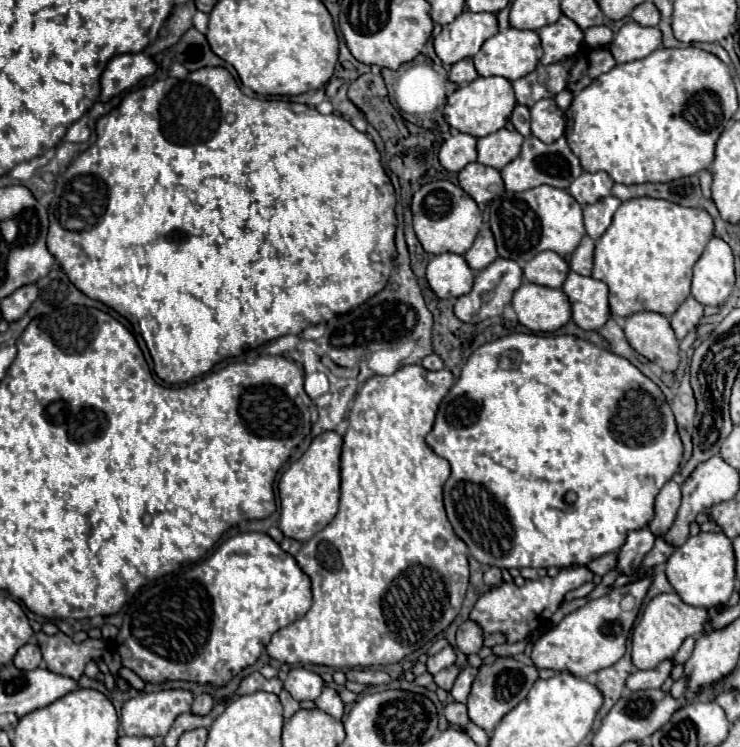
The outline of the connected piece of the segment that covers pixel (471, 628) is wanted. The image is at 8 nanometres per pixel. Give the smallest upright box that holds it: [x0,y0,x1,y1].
[455,620,483,654]

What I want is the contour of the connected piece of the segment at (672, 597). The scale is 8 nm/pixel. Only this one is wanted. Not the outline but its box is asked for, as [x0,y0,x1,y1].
[631,592,707,670]

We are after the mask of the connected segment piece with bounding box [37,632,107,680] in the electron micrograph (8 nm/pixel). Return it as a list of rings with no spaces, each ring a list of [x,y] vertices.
[[[43,632],[37,634],[37,642],[43,652],[43,662],[47,670],[69,676],[71,680],[79,680],[83,676],[85,664],[95,656],[101,656],[107,646],[103,640],[87,638],[81,644],[75,644],[67,634],[57,632],[55,636],[47,636]]]

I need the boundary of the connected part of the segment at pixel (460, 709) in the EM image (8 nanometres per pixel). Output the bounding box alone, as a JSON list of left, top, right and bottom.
[445,702,469,726]

